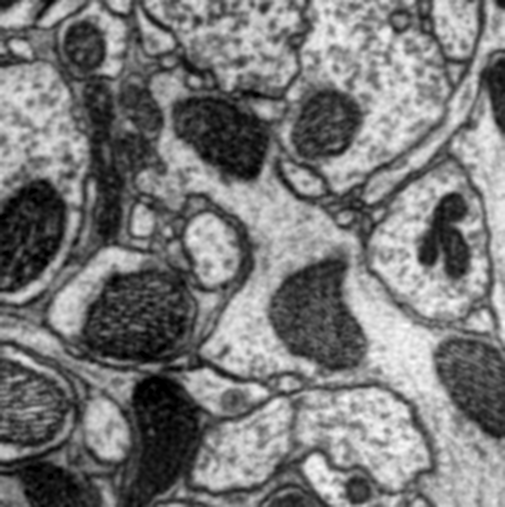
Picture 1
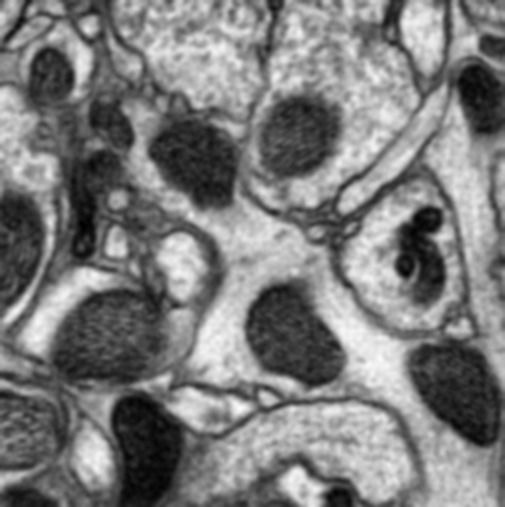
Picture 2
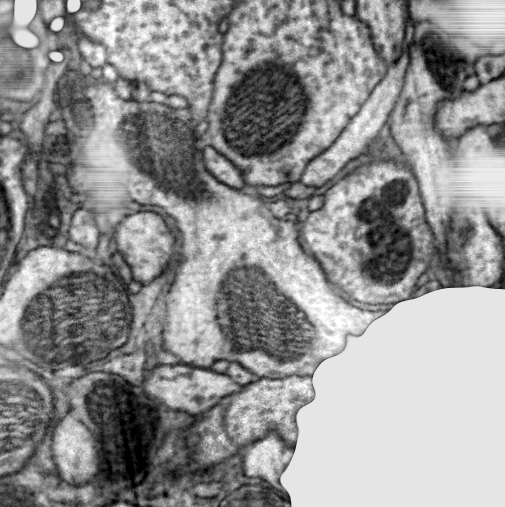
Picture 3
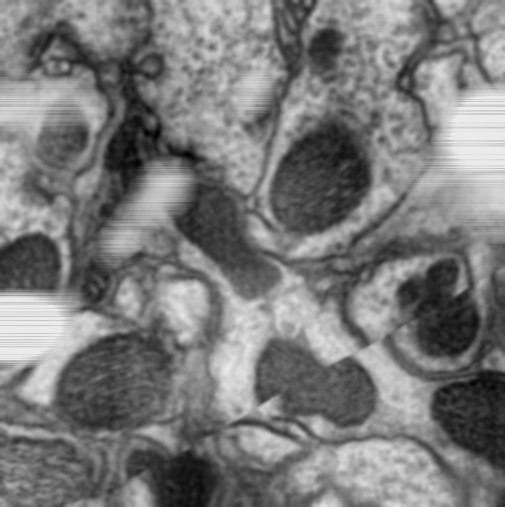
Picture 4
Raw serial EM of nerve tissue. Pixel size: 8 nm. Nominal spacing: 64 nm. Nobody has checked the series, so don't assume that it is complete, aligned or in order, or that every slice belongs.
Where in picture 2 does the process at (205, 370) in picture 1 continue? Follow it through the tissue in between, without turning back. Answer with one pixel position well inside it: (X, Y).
(208, 412)

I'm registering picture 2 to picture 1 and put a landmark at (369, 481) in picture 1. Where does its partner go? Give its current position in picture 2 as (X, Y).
(352, 493)

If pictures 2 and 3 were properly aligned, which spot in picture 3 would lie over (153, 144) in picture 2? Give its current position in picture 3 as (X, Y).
(117, 125)

